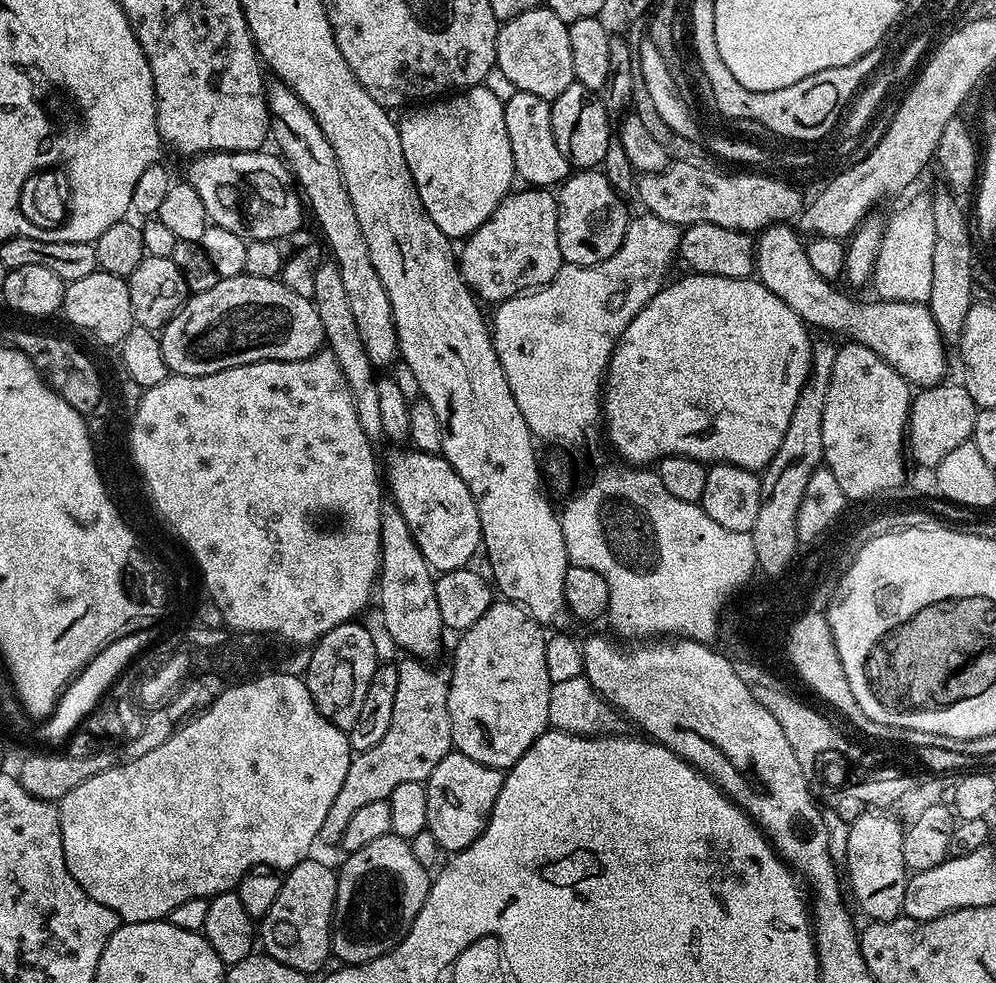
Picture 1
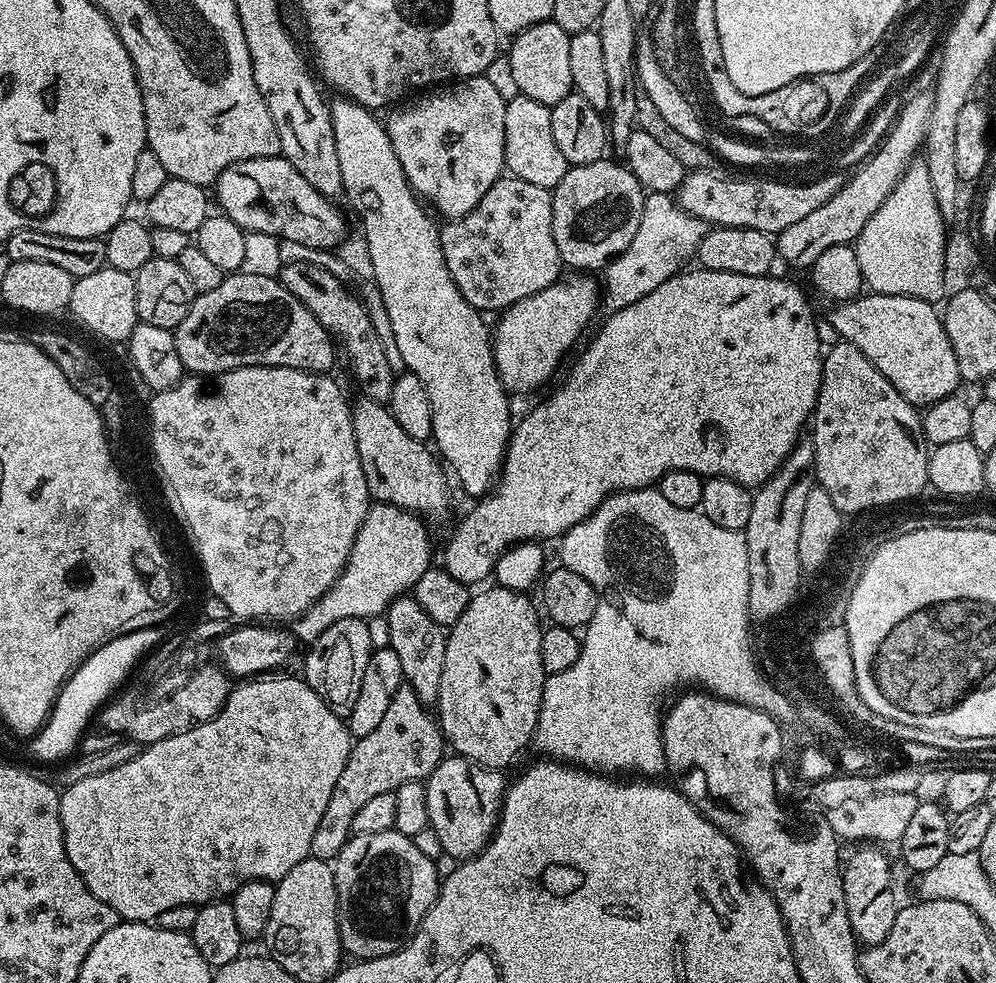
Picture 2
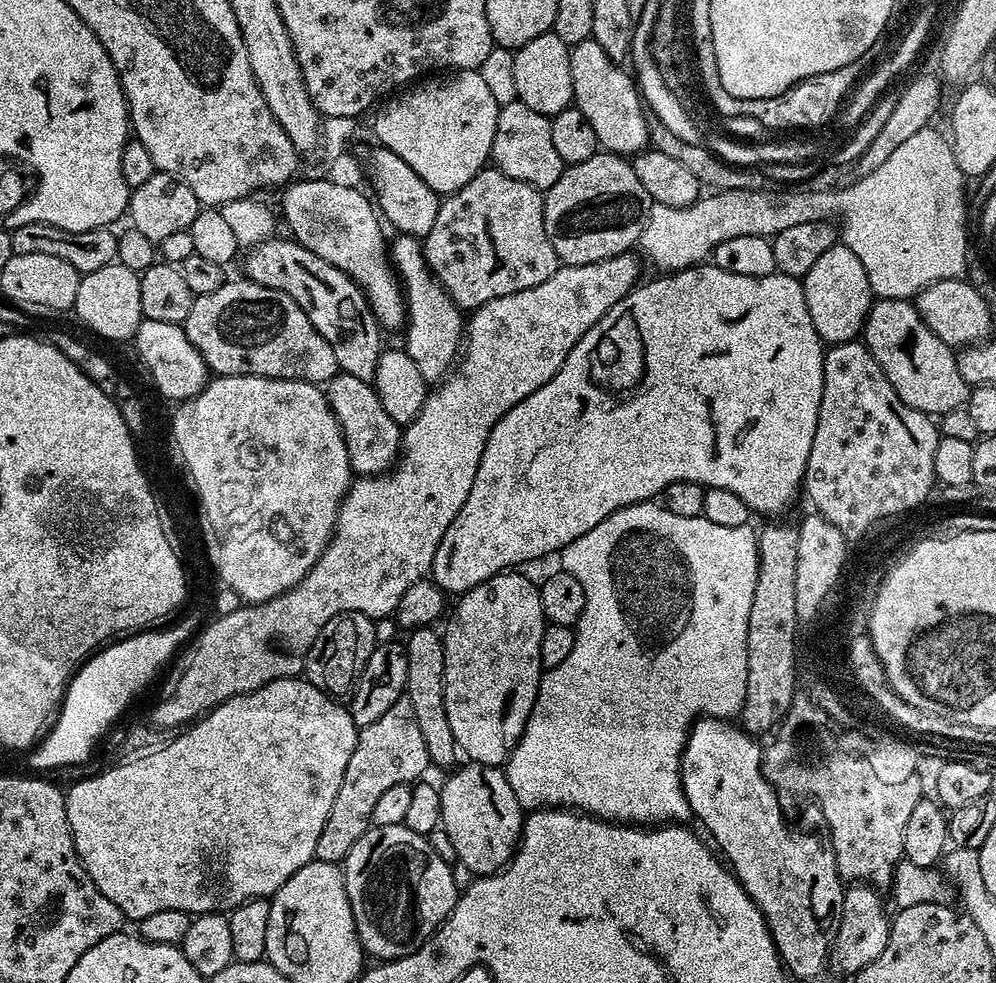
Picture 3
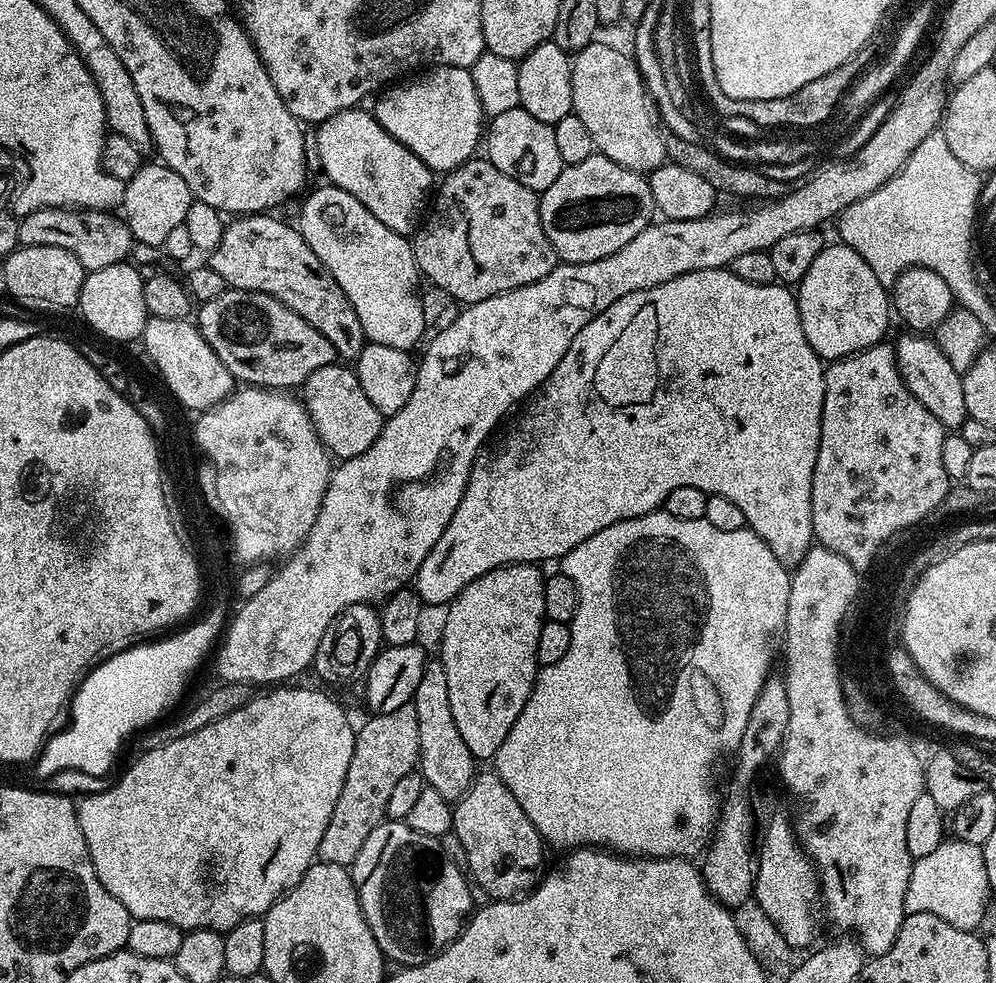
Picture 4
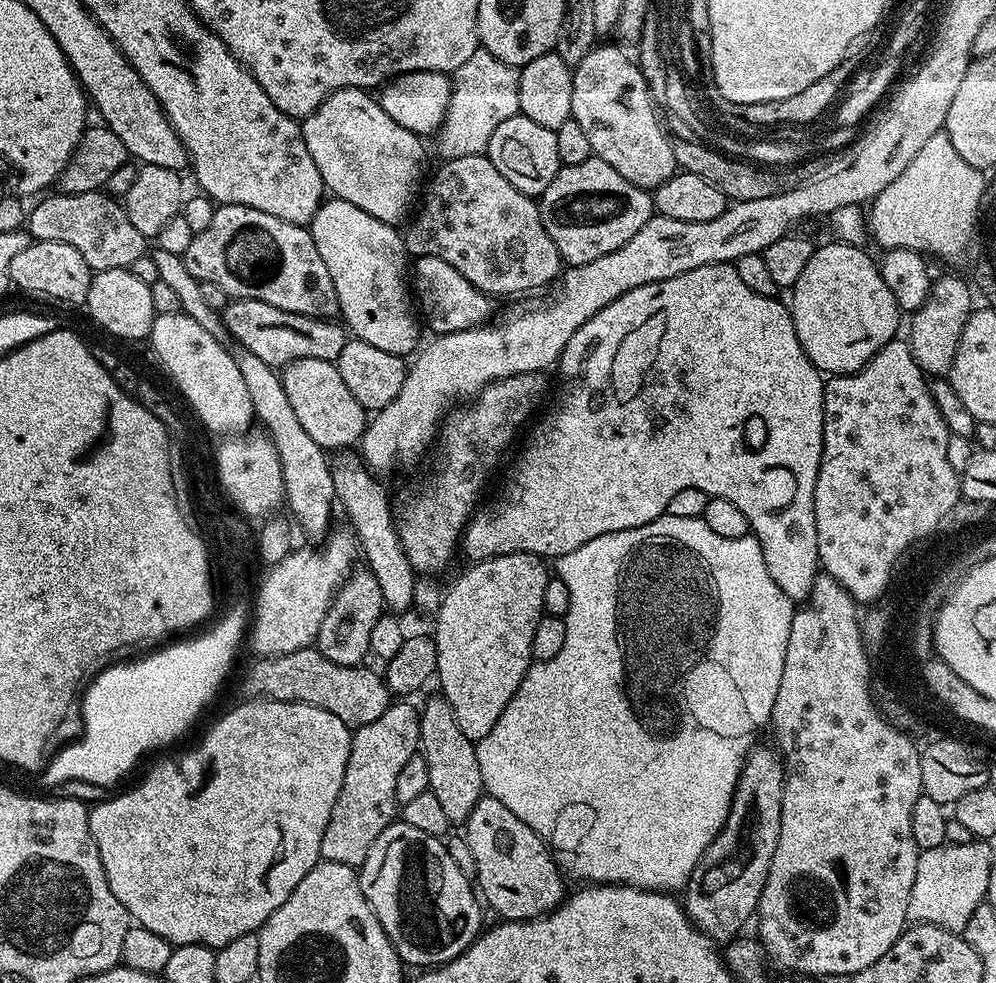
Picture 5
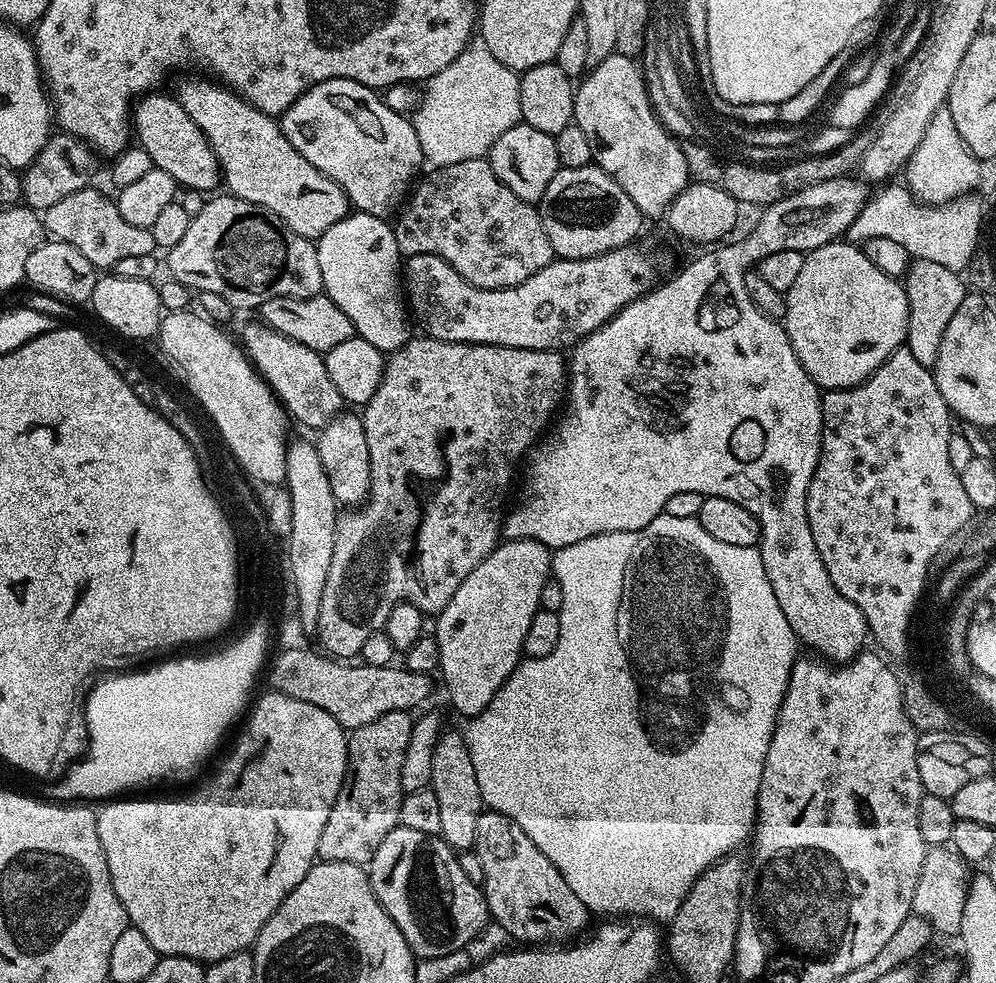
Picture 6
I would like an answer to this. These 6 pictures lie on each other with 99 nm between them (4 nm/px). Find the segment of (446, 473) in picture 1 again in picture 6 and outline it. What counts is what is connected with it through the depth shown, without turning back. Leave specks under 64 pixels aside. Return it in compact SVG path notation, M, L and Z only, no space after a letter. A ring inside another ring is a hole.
M257 322L245 326L242 348L253 368L269 384L277 400L284 405L285 413L295 423L297 420L308 428L319 430L326 427L345 407L346 401L338 394L334 382L330 382L330 374L326 374L323 355L302 346L302 342L294 342Z

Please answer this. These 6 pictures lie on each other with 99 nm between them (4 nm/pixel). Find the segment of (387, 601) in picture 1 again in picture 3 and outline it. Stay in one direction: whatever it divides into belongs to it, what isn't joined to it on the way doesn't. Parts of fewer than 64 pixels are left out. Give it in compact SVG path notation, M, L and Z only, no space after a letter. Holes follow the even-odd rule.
M435 627L414 628L407 633L404 644L406 650L406 686L404 691L414 706L414 718L418 718L418 730L426 742L429 761L440 768L451 769L457 763L458 749L454 742L454 730L450 730L450 718L446 718L446 658L444 641Z

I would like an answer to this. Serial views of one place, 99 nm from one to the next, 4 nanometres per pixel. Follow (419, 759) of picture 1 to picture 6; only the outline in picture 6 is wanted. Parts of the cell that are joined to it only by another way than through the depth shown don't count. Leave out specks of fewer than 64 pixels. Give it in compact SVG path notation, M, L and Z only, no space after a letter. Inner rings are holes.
M391 712L382 714L382 718L374 718L374 722L355 729L348 736L348 769L344 771L344 781L338 790L338 798L334 798L330 818L326 818L322 838L318 838L316 854L321 861L350 862L367 866L374 858L374 850L382 846L386 834L398 827L405 794L402 786L402 758L406 758L406 746L410 746L413 723L413 717L409 713Z

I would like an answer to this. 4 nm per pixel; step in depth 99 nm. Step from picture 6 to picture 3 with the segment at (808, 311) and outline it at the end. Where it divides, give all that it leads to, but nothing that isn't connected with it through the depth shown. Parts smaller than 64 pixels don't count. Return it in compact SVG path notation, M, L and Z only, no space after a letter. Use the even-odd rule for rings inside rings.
M837 242L802 278L804 293L806 294L806 310L810 310L810 322L814 322L814 330L825 345L844 344L848 340L856 340L864 331L864 320L868 317L874 303L870 278L866 278L866 266L858 262L854 250L847 248L843 242Z

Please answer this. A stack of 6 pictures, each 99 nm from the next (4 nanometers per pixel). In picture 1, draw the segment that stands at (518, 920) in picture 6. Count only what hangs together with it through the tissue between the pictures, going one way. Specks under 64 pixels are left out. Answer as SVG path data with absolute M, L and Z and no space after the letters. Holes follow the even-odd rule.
M455 750L434 766L424 784L426 818L430 834L438 838L438 846L445 853L461 852L476 841L488 824L488 816L492 813L498 790L502 790L503 781L501 769L474 762L474 758L466 758L466 754Z

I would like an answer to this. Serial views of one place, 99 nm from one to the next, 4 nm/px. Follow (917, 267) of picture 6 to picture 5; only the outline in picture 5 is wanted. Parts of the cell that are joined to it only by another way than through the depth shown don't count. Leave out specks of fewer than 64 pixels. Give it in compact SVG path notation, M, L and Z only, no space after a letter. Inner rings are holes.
M944 276L941 280L939 277L928 291L923 306L911 313L912 333L907 333L906 339L918 366L929 377L947 377L948 371L952 369L954 354L958 354L958 338L962 338L962 330L972 317L974 292L969 281L964 280L956 276Z

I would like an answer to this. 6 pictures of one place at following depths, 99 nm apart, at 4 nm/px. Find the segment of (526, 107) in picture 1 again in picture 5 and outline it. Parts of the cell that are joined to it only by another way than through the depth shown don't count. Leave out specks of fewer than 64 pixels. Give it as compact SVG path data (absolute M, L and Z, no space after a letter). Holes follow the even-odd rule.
M519 114L514 118L506 118L506 122L502 122L494 134L490 134L486 155L490 162L494 162L494 166L498 166L498 174L502 174L510 186L533 198L539 198L546 186L554 182L562 167L555 131L546 126L538 126L538 122L530 122L530 118Z

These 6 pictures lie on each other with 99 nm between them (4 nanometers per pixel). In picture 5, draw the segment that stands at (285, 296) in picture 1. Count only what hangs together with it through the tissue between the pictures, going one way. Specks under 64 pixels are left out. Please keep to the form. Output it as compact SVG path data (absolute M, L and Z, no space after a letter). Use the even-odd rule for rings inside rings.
M232 300L222 315L233 341L273 366L283 366L298 358L322 358L334 362L338 354L342 354L346 339L345 329L331 319L278 310L278 306L257 300Z

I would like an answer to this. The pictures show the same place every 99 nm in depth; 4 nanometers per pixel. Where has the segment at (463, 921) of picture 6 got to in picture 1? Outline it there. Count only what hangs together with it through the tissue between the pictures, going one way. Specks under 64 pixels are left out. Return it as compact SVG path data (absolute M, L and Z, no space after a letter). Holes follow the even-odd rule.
M391 834L374 838L368 846L362 846L357 852L347 853L343 857L344 865L338 868L336 877L336 905L332 911L332 951L331 955L340 959L341 965L365 964L382 954L386 954L408 932L418 910L428 897L432 885L429 869L414 858L408 841L401 836Z

